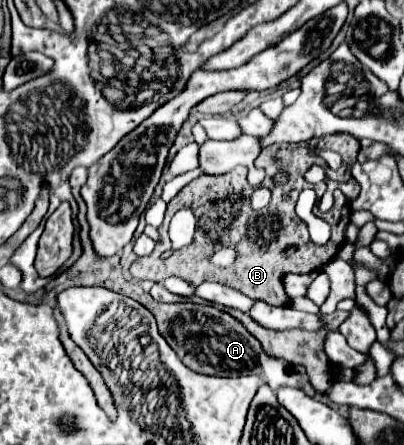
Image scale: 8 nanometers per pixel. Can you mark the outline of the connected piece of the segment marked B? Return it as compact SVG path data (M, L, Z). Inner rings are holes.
M333 133L333 135L323 135L323 137L311 139L311 141L289 143L289 145L275 143L271 147L265 147L263 153L259 155L259 159L255 161L255 167L261 167L267 173L267 179L265 179L263 185L269 183L269 189L271 189L271 203L263 211L255 211L249 205L249 195L251 193L249 193L247 169L245 167L235 167L233 171L229 171L225 175L217 175L217 177L201 175L201 177L193 179L185 189L181 189L181 193L177 197L173 197L169 201L167 211L165 211L165 221L159 227L161 243L155 247L155 251L151 255L141 257L141 259L137 259L131 265L133 277L161 283L167 277L175 275L175 277L181 277L181 279L193 283L193 285L201 285L203 281L215 281L215 283L229 285L229 287L245 293L251 299L265 301L265 303L275 305L275 307L287 307L289 305L289 297L285 295L281 277L287 271L311 273L317 267L329 263L333 257L337 257L337 253L341 251L341 247L345 243L343 233L345 233L349 217L351 217L349 199L339 189L333 193L335 205L333 205L333 209L329 213L321 213L319 207L315 205L313 213L317 217L325 219L331 225L329 243L327 245L315 245L309 239L307 223L301 221L297 217L297 213L295 213L297 197L307 187L307 181L305 181L303 175L313 163L317 163L317 165L321 165L327 171L327 175L331 179L335 179L339 183L349 181L351 179L349 171L351 171L353 163L357 161L357 153L359 153L359 141L355 137L351 137L351 135L347 135L347 133ZM325 149L337 151L343 157L343 163L341 163L341 167L337 171L331 171L323 157L313 155L313 151L325 151ZM277 171L287 171L289 173L289 183L285 187L277 187L271 181L273 173L277 173ZM187 205L193 209L193 213L197 217L195 239L193 239L193 243L189 247L171 251L171 243L169 243L169 237L167 237L169 221L171 221L175 211L179 211L179 209L183 209ZM289 245L297 245L297 253L291 255L291 257L281 257L281 249L285 249ZM221 247L233 247L237 251L237 261L229 269L219 269L219 267L211 265L211 261L209 261L209 257ZM163 251L171 251L169 259L161 259Z

